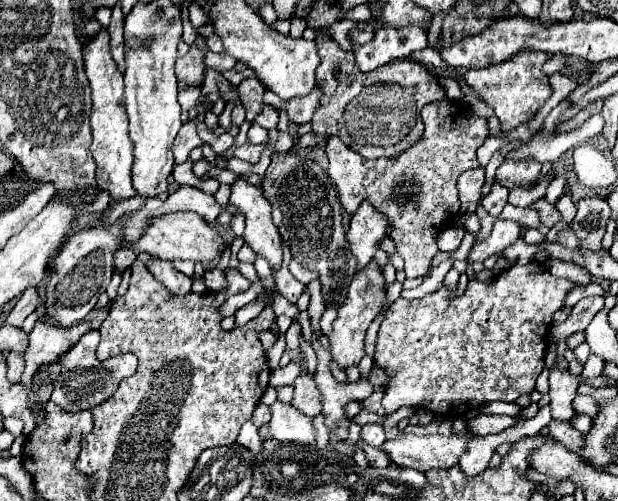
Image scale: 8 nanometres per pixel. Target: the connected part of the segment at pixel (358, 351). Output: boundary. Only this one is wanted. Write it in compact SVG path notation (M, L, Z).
M371 260L365 268L361 268L351 286L349 286L349 296L345 300L345 304L339 308L337 318L333 322L333 334L329 336L331 342L331 352L333 352L333 360L341 366L347 368L351 364L359 364L359 360L363 358L363 346L365 346L365 334L369 324L373 322L373 318L381 312L381 308L387 302L387 290L385 290L387 282L383 278L381 266L377 264L377 260Z

